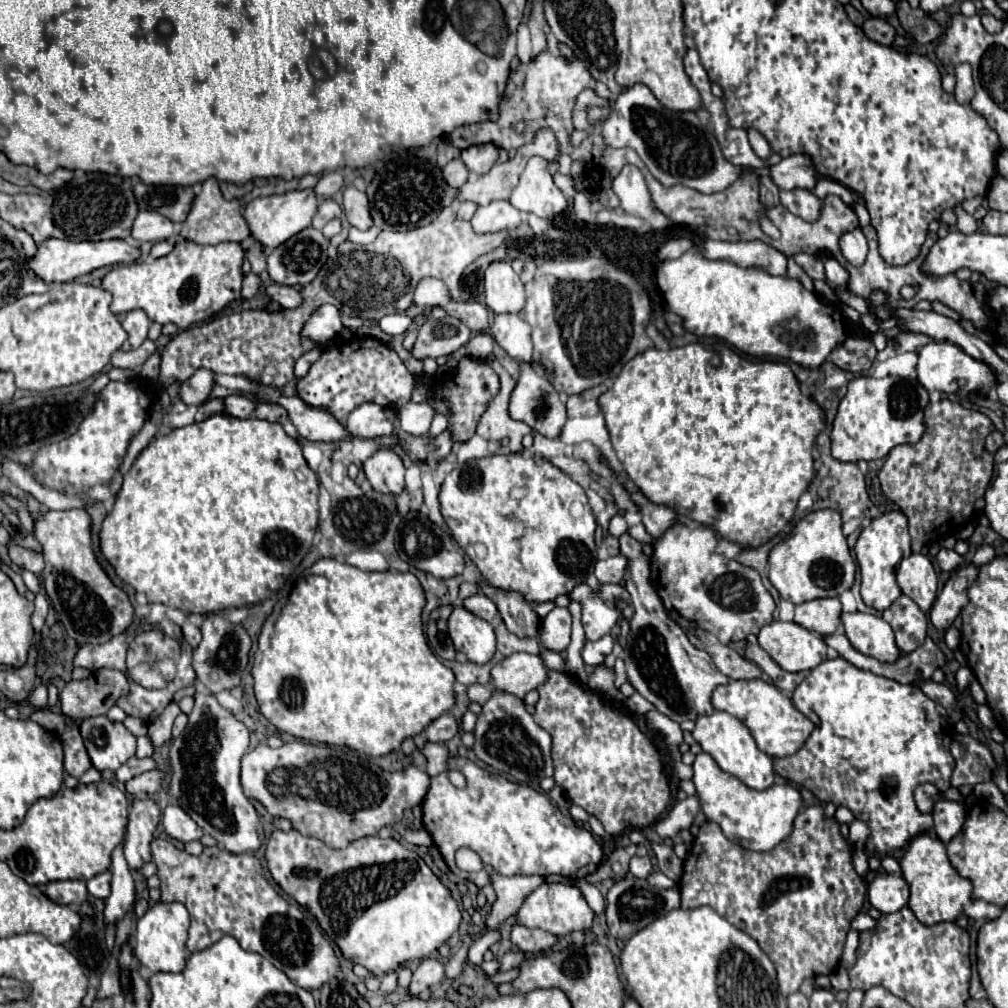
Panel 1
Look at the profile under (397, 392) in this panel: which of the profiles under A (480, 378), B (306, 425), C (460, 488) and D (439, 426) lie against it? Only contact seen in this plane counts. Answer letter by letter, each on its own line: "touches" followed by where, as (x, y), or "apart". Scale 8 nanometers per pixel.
A: touches (413, 388)
B: touches (319, 408)
C: apart
D: apart

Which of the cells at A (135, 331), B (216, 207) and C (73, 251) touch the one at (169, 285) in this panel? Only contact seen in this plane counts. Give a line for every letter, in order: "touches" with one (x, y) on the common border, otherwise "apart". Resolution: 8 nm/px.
A: touches (139, 309)
B: touches (208, 244)
C: touches (123, 263)

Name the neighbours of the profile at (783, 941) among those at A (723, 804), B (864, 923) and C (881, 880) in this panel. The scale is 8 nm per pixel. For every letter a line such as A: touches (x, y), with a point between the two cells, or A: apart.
A: touches (752, 849)
B: touches (854, 917)
C: touches (866, 894)

